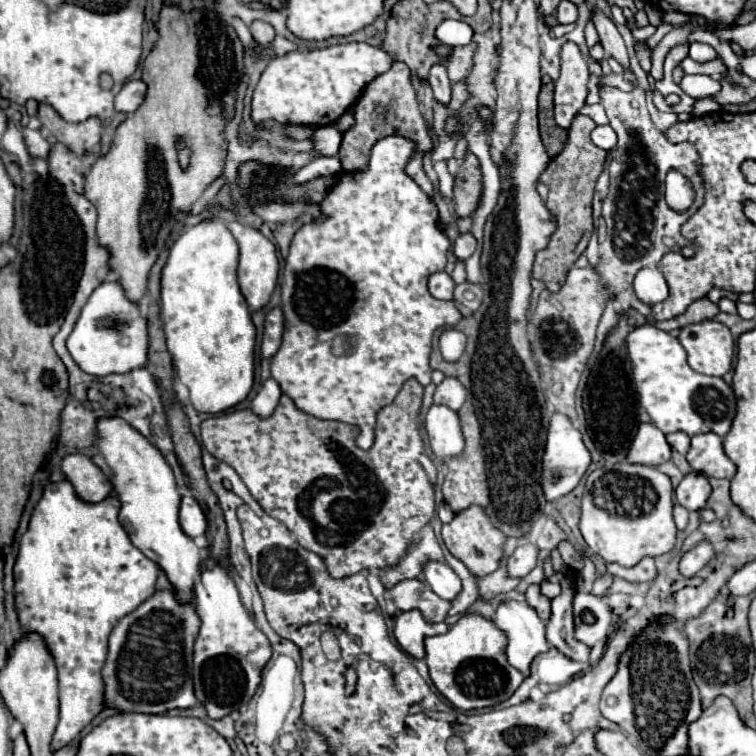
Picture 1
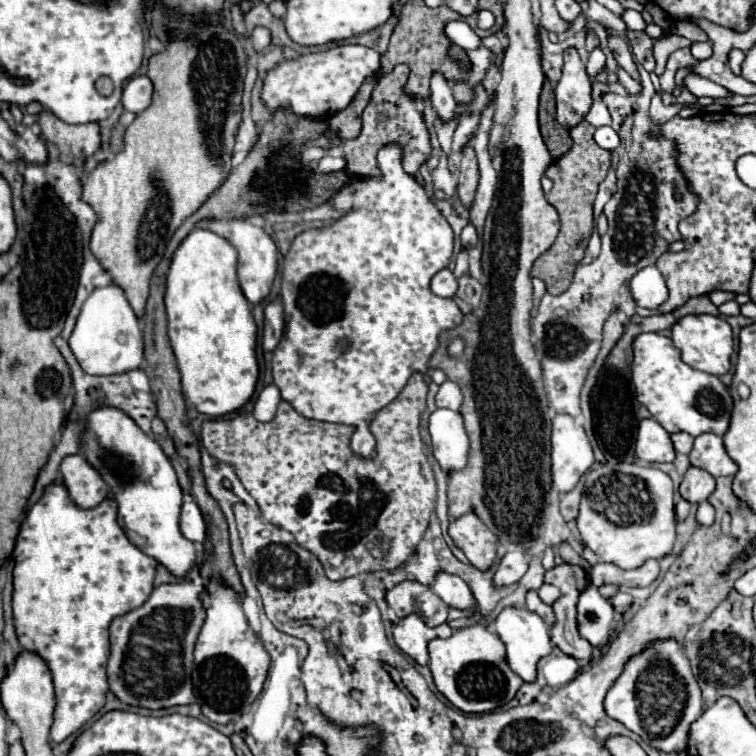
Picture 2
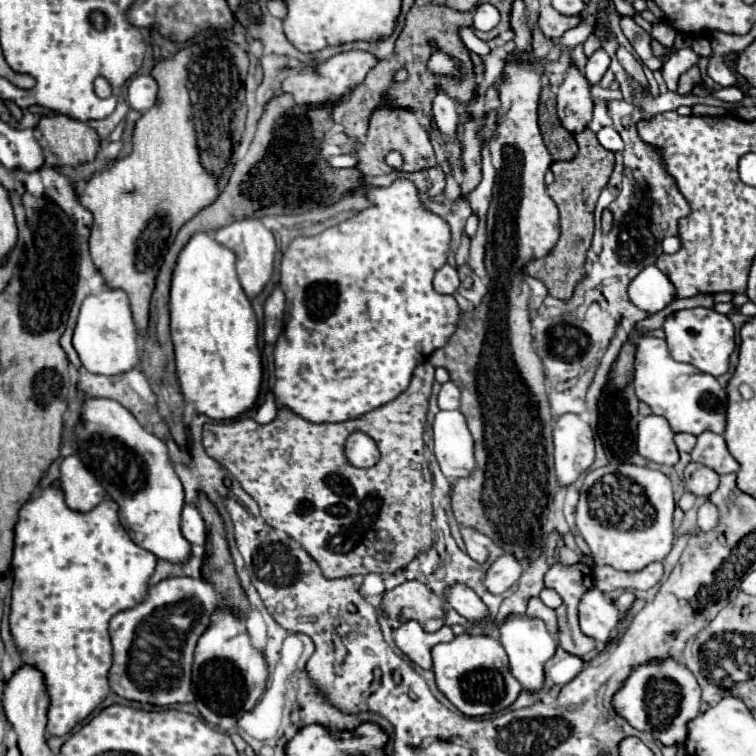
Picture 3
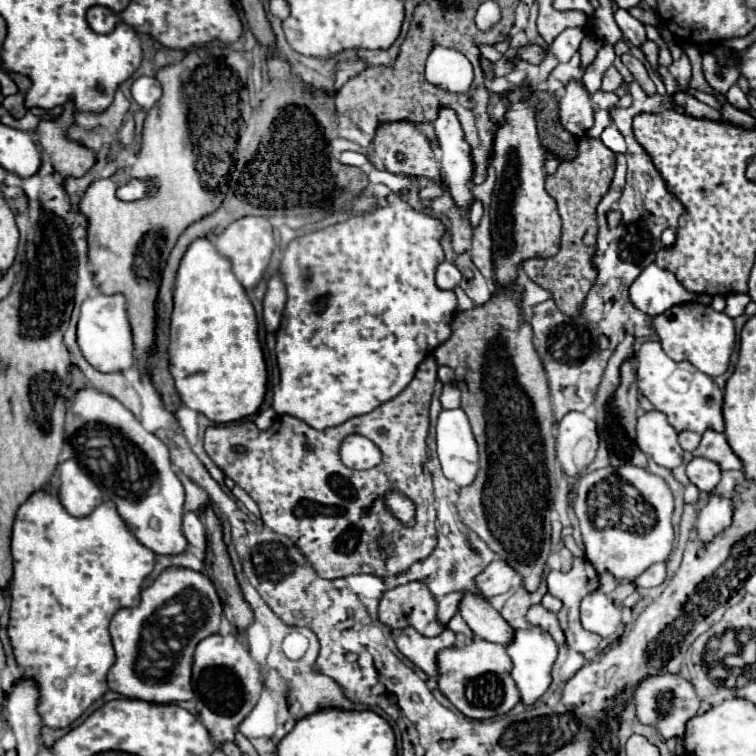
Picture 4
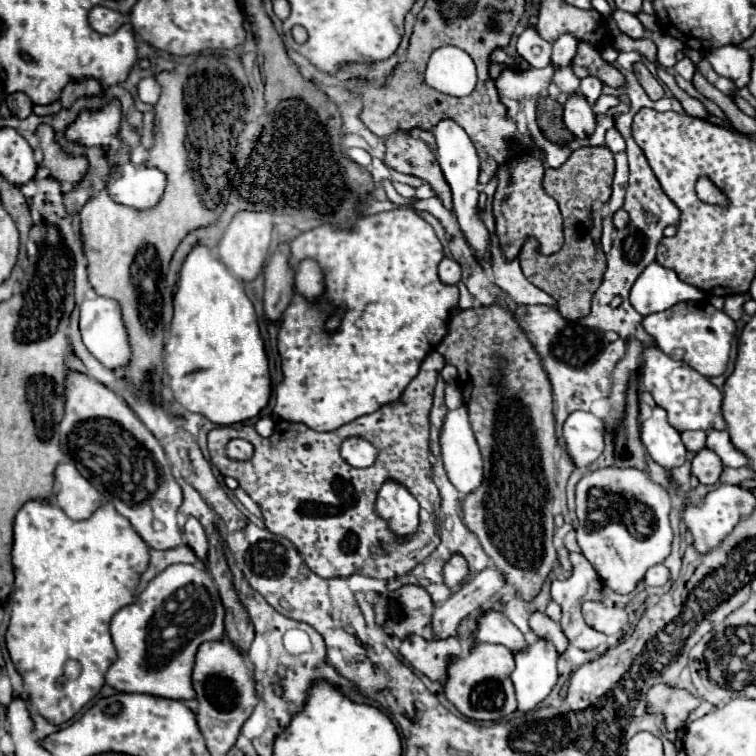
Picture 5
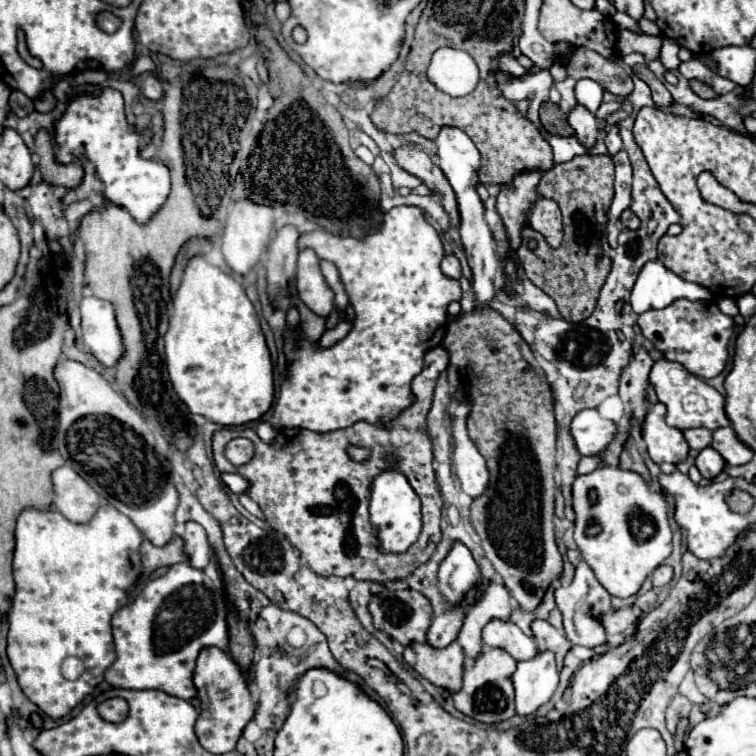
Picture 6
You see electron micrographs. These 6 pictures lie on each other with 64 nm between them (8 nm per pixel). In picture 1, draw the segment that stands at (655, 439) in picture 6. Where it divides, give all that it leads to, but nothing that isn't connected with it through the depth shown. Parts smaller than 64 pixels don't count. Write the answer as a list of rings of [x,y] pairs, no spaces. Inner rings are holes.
[[[650,422],[640,424],[638,434],[628,452],[628,462],[658,466],[658,464],[668,462],[670,458],[672,458],[672,448],[670,448],[666,436]]]

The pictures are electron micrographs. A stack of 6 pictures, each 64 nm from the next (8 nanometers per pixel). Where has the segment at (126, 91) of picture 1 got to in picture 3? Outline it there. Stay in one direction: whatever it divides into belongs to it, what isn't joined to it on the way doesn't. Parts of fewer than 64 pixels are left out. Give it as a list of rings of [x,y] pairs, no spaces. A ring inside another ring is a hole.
[[[134,76],[128,86],[128,106],[146,112],[156,104],[158,82],[152,76]]]

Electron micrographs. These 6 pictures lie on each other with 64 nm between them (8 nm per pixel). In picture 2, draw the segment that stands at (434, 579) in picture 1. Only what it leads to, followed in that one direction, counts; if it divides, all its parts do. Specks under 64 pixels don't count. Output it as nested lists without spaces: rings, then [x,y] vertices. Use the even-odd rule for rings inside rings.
[[[440,572],[432,584],[432,590],[452,608],[458,608],[458,610],[470,612],[470,614],[474,614],[478,610],[476,596],[468,588],[468,584],[458,576]]]

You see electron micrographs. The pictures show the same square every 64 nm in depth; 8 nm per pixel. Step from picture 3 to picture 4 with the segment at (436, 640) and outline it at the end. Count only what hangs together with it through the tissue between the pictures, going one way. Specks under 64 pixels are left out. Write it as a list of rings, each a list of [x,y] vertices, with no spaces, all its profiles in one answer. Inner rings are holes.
[[[404,628],[394,636],[398,650],[430,678],[438,678],[438,652],[456,646],[456,634],[444,628],[442,634],[434,638],[424,638],[414,628]]]

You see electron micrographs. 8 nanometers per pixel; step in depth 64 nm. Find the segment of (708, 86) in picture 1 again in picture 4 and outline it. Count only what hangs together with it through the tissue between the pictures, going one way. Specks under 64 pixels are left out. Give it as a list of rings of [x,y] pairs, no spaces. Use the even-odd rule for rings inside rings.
[[[734,84],[734,86],[726,92],[726,100],[728,100],[732,106],[736,106],[738,110],[742,110],[742,112],[750,112],[750,102],[748,102],[746,94],[742,92],[742,88],[740,88],[738,84]]]

